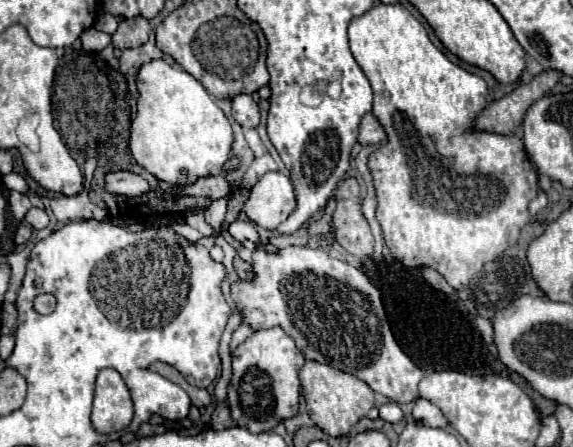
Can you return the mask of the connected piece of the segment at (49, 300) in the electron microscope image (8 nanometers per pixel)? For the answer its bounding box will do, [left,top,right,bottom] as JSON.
[36,294,56,315]

